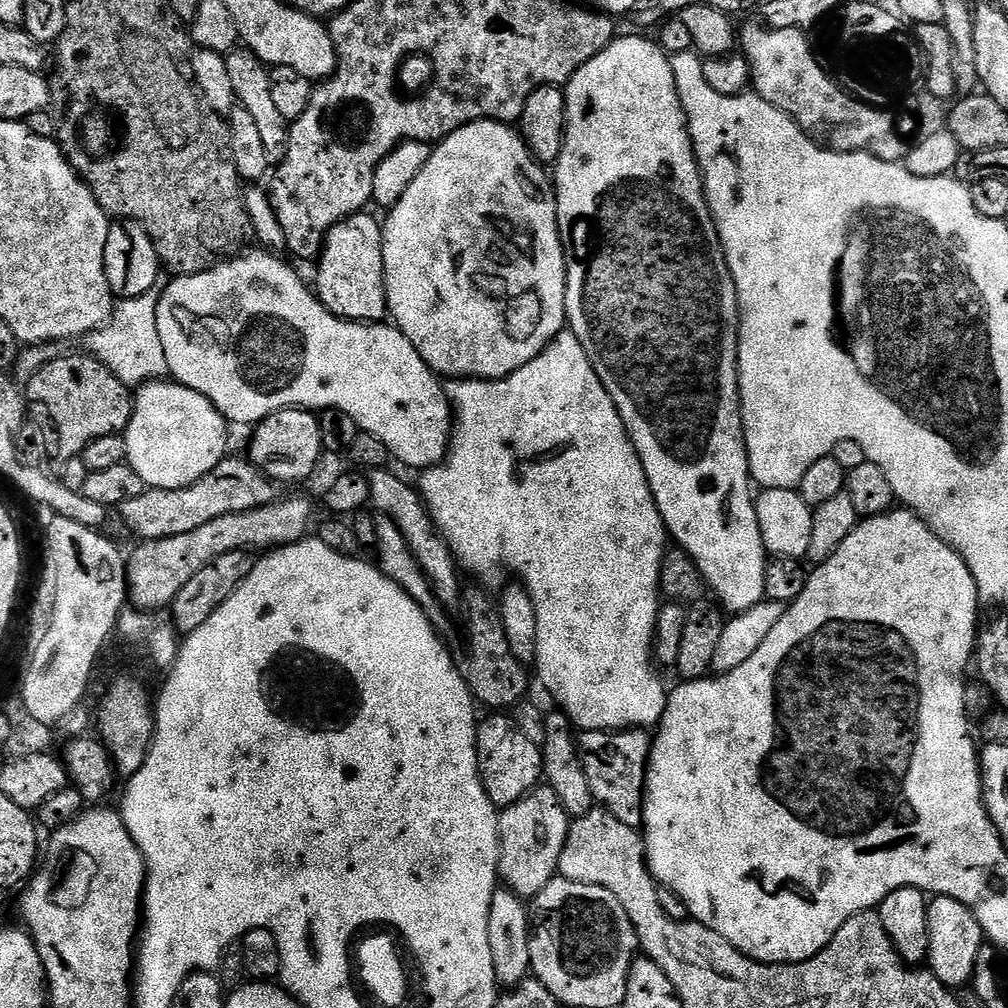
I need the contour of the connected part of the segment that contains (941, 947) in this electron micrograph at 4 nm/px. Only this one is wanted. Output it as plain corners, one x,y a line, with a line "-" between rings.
932,896
928,901
928,947
927,967
949,990
965,987
971,981
976,969
976,959
980,949
985,947
986,937
978,918
962,902
949,896

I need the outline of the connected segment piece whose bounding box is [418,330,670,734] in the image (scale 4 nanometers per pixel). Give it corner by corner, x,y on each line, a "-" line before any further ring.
570,330
559,332
547,346
538,354
538,358
534,358
530,362
526,362
526,366
522,366
518,370
514,370
514,374
503,376
500,380
474,380
471,378
448,378
443,381
444,393
448,395
448,399
452,406
453,422
452,422
452,439
448,441
448,455
443,461
436,465
435,468
426,468
419,473
420,484
418,483
418,491
424,505
428,507
428,512
432,516
433,522
436,524
436,529
443,536
444,541
448,543
452,550
453,556
456,558
456,563
465,573
473,572
476,576
496,576
505,568
508,572
513,572
515,579
523,584
526,591
530,594
530,598
534,602
534,614
538,618
538,650
536,651
535,667
540,668
540,680
544,683
544,688
557,700
559,707
563,709
569,720
577,729
585,728
588,732
604,732
600,734
620,734
630,728
642,728
645,730
651,729
653,726
659,725
660,719
664,716
664,711
668,705
668,692
664,684
660,681
660,676
655,672
654,667
654,641
656,639
656,619
662,607
662,597
660,595
660,567
664,561
664,554
670,544
668,531
664,529
664,519
658,510
658,506
654,502
654,494
650,490
650,482
646,478
646,470
642,470
642,462
636,453
636,447
632,445
632,439
628,436
628,431
624,425
624,419
618,414
618,410
614,406
614,402
610,398
610,394
606,390
606,386
602,386
602,382
598,378
598,374
594,370
594,366
590,362
590,358
586,358
586,350
582,346
582,342
578,342
578,338

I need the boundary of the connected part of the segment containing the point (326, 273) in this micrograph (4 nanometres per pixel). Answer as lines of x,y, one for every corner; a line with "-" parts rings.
368,214
347,216
338,220
326,233
324,247
320,250
316,268
314,291
326,306
330,314
343,320
352,320
355,324
375,324
389,315
388,296
384,285
384,230
381,221

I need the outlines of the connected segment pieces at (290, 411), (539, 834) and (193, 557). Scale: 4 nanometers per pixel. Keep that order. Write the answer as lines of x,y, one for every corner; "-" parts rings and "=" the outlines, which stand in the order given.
284,408
275,412
255,425
252,441
248,444
247,459
264,473
269,480
284,484
296,484
299,480
308,480
316,463
322,457
318,416
315,411
302,408
=
538,786
500,812
500,871
503,887
521,898
536,896
558,875
570,817
553,788
=
288,496
285,500
284,497
277,498
274,503
261,508
231,512
222,518
214,518
214,522
206,522
198,530
191,530
187,534
137,543
137,548
126,556
127,599
133,609
159,613
167,609
178,590
182,590
182,586
186,586
186,582
190,582
190,578
202,570
202,566
210,566
214,558
231,552
251,550
260,554
265,550
279,550
305,539
311,524
311,502
304,496

